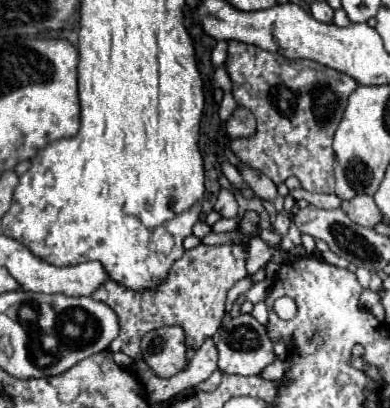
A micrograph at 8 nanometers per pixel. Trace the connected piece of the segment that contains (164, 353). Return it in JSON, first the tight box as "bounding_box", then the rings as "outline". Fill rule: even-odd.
{"bounding_box":[142,327,186,377],"outline":[[[160,327],[142,337],[142,357],[158,377],[174,377],[186,365],[184,331],[180,327]]]}

